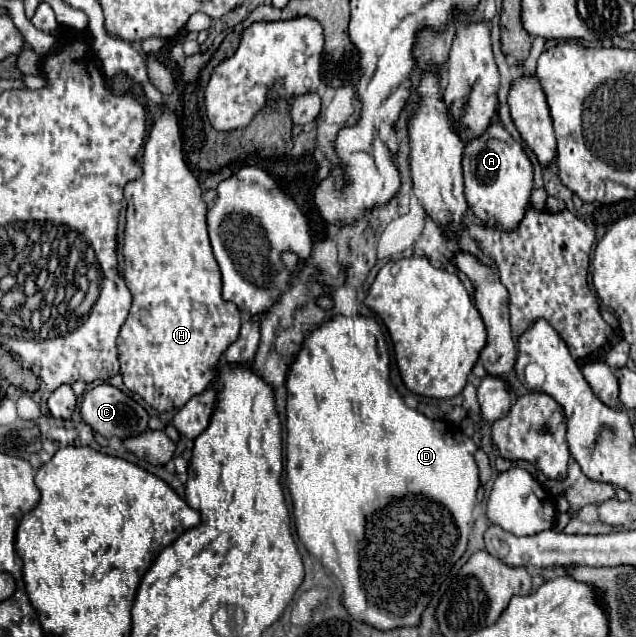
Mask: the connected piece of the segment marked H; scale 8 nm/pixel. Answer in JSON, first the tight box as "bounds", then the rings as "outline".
{"bounds":[117,109,241,413],"outline":[[[165,109],[153,123],[151,133],[147,137],[147,143],[143,147],[143,177],[127,183],[125,187],[125,199],[127,199],[127,225],[125,225],[125,241],[123,241],[123,257],[125,257],[125,269],[123,269],[123,279],[133,295],[133,307],[129,311],[129,317],[125,321],[125,325],[121,327],[119,339],[117,339],[118,358],[120,363],[120,375],[123,377],[125,387],[131,393],[137,393],[147,405],[151,405],[155,411],[163,413],[163,411],[177,411],[179,407],[183,407],[191,397],[201,395],[213,381],[215,381],[215,367],[219,367],[221,355],[223,351],[235,343],[235,339],[239,339],[239,327],[241,327],[241,313],[237,311],[237,307],[233,303],[225,303],[221,299],[221,271],[219,265],[213,257],[211,245],[209,245],[209,237],[207,237],[207,223],[205,223],[205,213],[207,207],[201,199],[201,187],[195,174],[190,170],[186,163],[186,159],[182,149],[182,136],[177,125],[177,117]]]}

